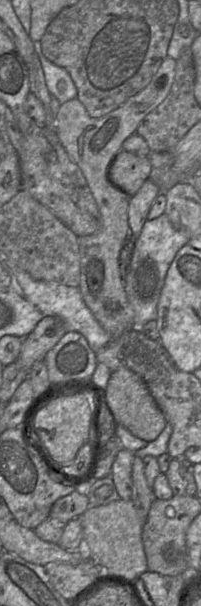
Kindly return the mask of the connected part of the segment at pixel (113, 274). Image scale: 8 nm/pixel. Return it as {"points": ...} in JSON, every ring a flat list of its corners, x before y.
{"points":[[166,57,149,84,117,109,100,117,91,117,78,98,60,105,53,119,53,128,69,157,81,169,97,204,100,228,93,234,79,237,80,284,83,300,99,324,112,336,120,337,134,326,134,311,120,275,119,254,129,237,128,208,131,196,111,183,108,170,123,142,136,133,144,117,168,96,174,81,176,60]]}

